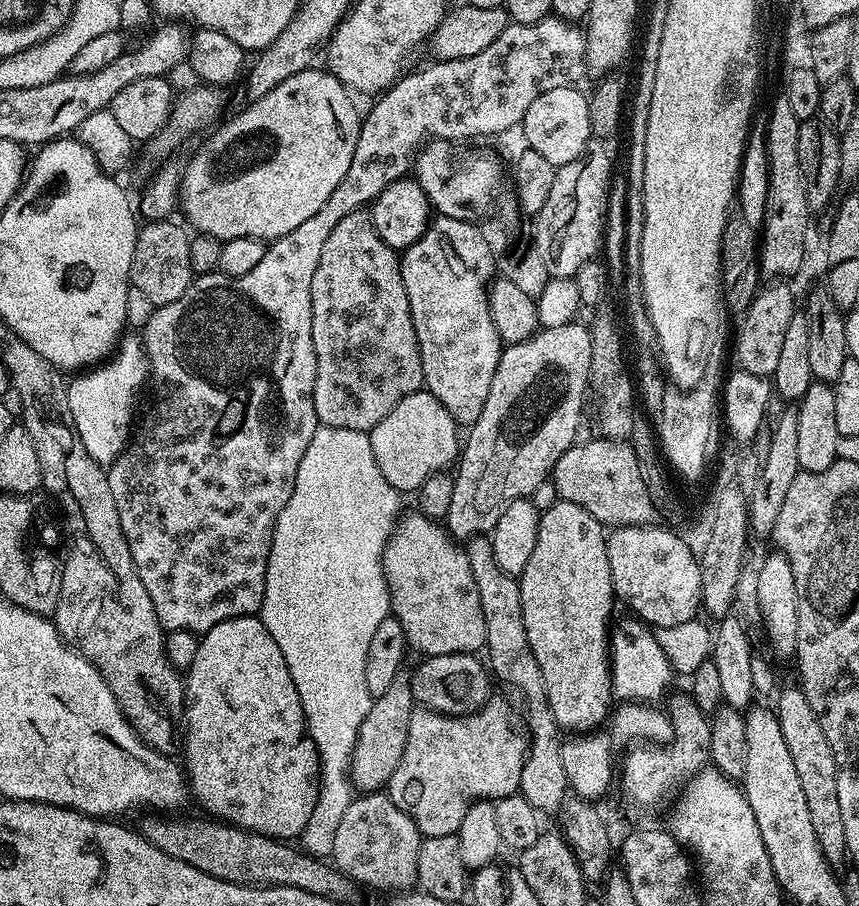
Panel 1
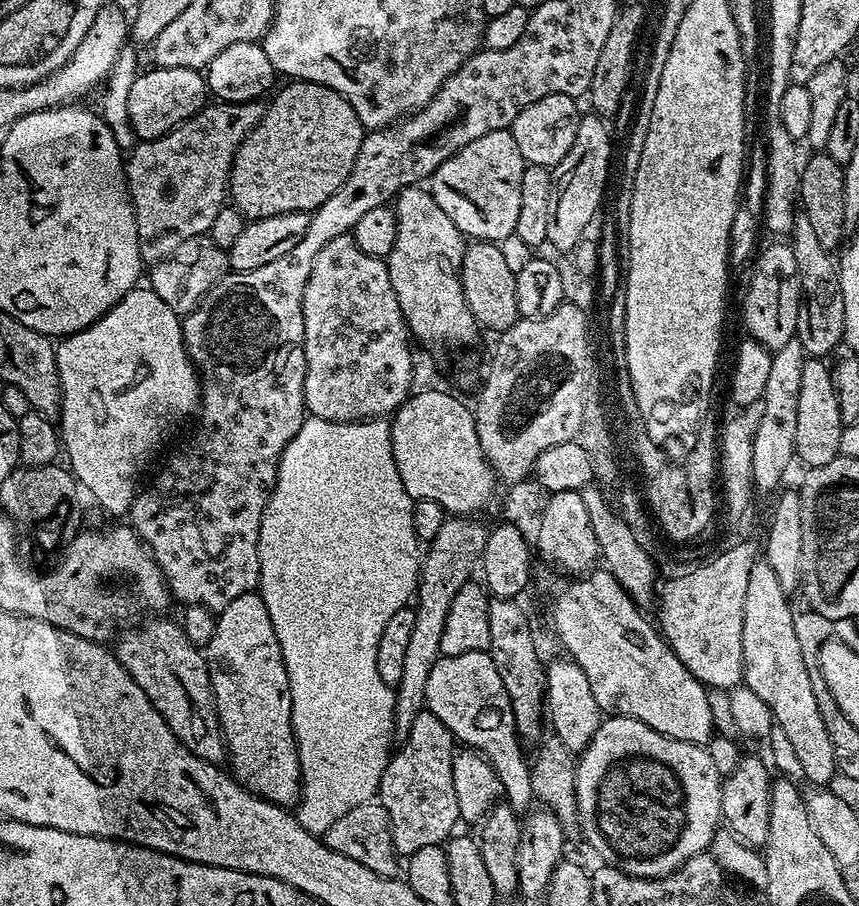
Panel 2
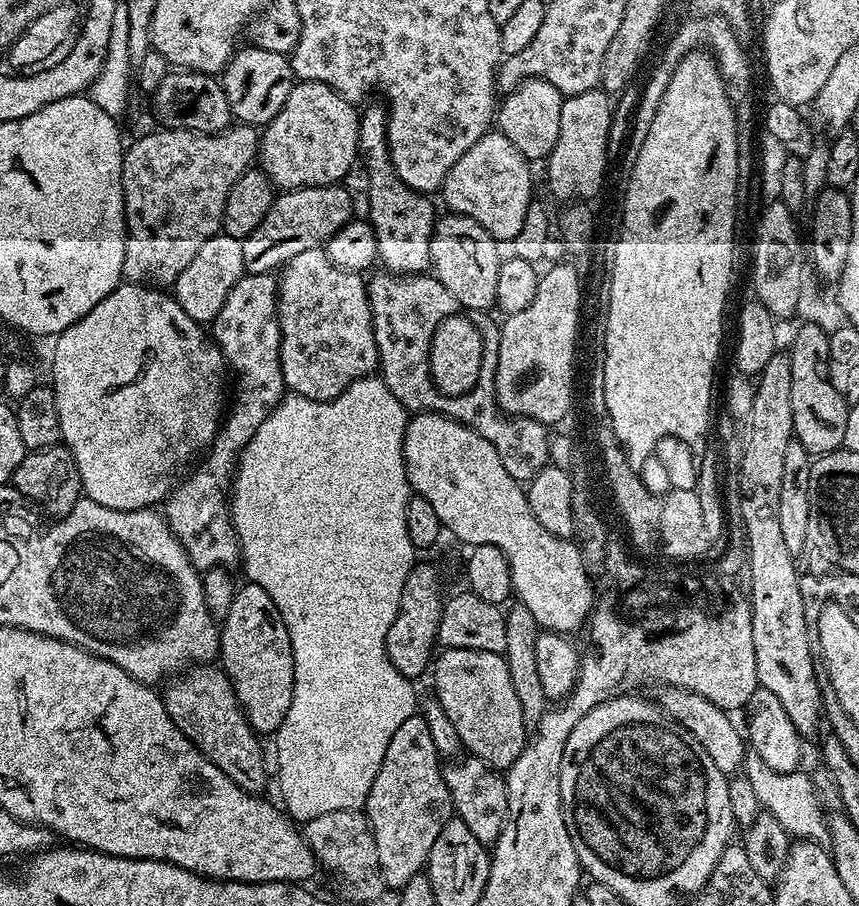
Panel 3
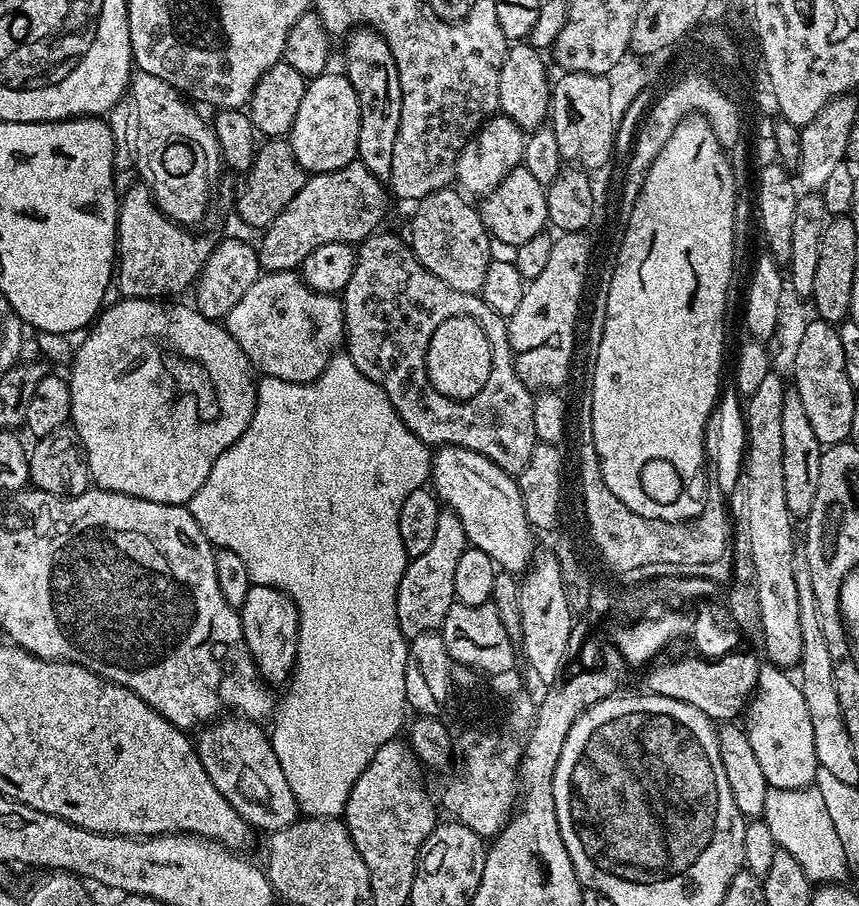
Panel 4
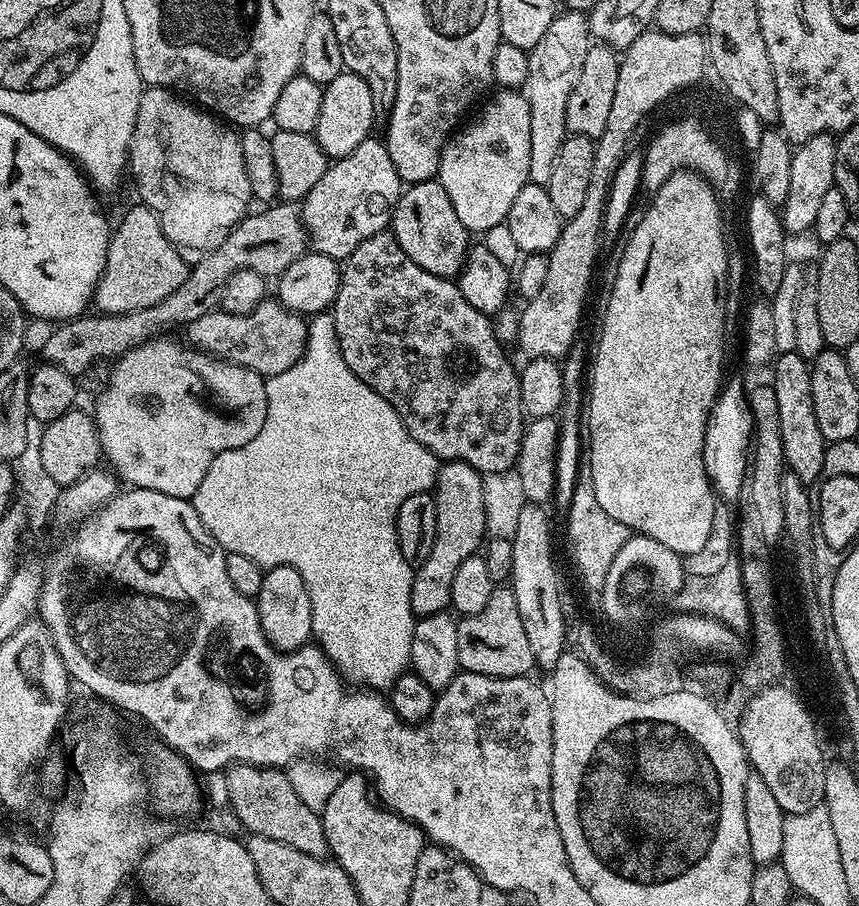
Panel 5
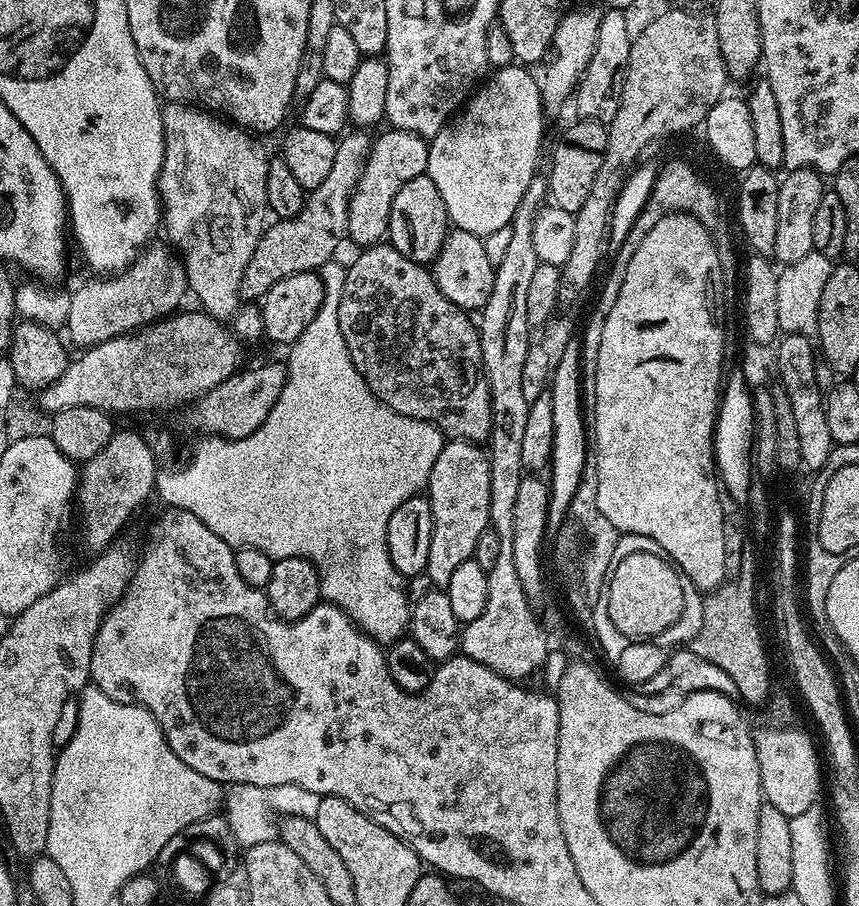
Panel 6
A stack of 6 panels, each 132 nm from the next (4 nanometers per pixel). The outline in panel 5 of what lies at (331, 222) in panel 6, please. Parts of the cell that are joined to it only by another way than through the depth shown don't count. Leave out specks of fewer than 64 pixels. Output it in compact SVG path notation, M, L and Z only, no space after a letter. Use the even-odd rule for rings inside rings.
M276 202L265 208L268 208L265 212L253 211L244 216L217 249L189 267L186 282L182 282L174 294L162 298L162 302L154 302L154 306L146 306L146 310L127 312L121 316L85 314L75 320L65 320L54 327L54 334L46 346L42 346L39 355L45 361L58 362L66 374L80 378L95 360L115 361L123 352L129 352L143 340L157 334L171 333L171 328L183 329L202 318L202 314L217 311L226 282L239 268L254 270L265 278L279 277L290 262L305 252L310 241L308 233L304 231L301 209L295 203Z

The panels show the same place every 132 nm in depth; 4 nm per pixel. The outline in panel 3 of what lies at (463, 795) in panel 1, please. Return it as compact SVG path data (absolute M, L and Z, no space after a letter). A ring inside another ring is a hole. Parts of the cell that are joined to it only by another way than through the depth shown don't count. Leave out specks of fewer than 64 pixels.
M423 715L406 718L406 722L398 726L394 738L390 738L390 746L386 746L386 758L382 758L378 778L374 778L374 786L370 786L370 794L363 811L368 817L368 825L372 827L374 846L378 850L378 866L382 870L385 885L393 890L404 888L410 878L425 871L430 846L434 846L438 834L442 834L442 826L446 826L454 812L452 791L444 781L442 757L434 746L434 738L430 738L430 730Z

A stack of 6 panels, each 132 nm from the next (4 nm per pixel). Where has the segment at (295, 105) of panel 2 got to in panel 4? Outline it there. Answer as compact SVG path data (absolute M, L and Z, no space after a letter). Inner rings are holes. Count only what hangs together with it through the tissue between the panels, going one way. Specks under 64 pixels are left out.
M325 70L305 83L298 118L294 118L294 126L286 137L294 150L294 158L308 174L333 172L357 159L358 94L354 94L354 86L350 86L347 75L332 71Z

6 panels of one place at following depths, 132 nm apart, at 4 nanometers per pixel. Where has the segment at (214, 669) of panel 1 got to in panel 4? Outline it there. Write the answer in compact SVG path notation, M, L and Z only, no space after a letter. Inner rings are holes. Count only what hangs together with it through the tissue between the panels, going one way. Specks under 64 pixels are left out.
M253 584L239 608L242 634L261 677L269 685L283 685L296 666L298 646L298 614L292 599L276 588Z

